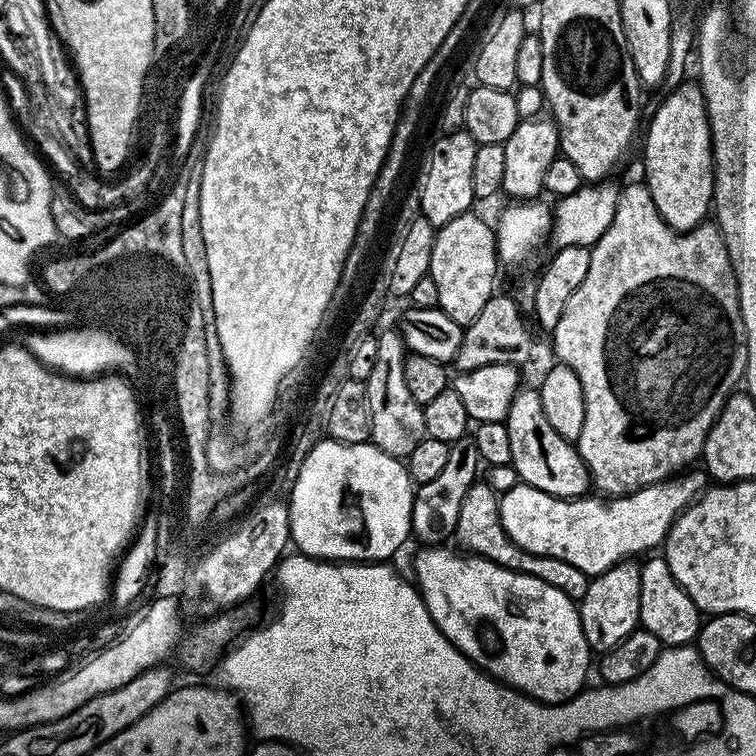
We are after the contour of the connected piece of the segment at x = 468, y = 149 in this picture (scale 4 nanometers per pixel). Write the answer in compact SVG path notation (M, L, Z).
M445 132L437 135L432 144L432 153L428 156L428 173L424 176L424 188L419 189L421 196L420 215L426 217L437 229L450 222L450 218L458 218L473 207L476 195L474 181L470 179L474 171L474 154L477 142L469 132Z

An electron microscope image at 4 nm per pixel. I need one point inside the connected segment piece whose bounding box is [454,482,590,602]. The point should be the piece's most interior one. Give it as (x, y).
(479, 530)

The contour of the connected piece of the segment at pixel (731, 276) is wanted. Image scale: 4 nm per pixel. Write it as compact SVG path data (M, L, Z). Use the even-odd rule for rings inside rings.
M647 184L623 185L620 188L618 206L614 210L614 222L606 229L606 234L598 238L598 242L590 249L590 270L586 270L586 278L582 278L582 286L570 294L570 302L566 302L566 310L562 310L562 318L558 318L558 326L551 329L552 348L556 351L555 359L561 364L570 366L574 374L578 374L578 382L582 382L582 394L586 402L586 422L582 422L582 434L578 441L580 457L586 467L591 483L601 488L601 493L609 497L629 496L639 488L648 484L656 484L660 480L675 477L681 470L687 469L691 460L699 461L704 451L706 434L712 423L718 418L726 398L737 391L736 384L745 379L748 371L748 339L744 333L744 323L740 313L740 299L736 275L732 269L732 259L715 223L705 222L689 232L676 232L658 214L658 206L654 206L654 198L650 198Z

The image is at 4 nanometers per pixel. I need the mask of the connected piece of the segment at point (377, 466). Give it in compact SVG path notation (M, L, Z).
M331 438L321 439L310 454L306 456L300 468L298 478L292 481L290 498L288 498L288 517L290 518L291 534L289 539L301 555L314 557L317 560L331 560L339 563L383 563L393 559L392 556L405 544L407 538L411 537L411 516L415 497L415 487L408 473L407 465L399 458L386 454L385 451L371 442L366 443L340 443Z

